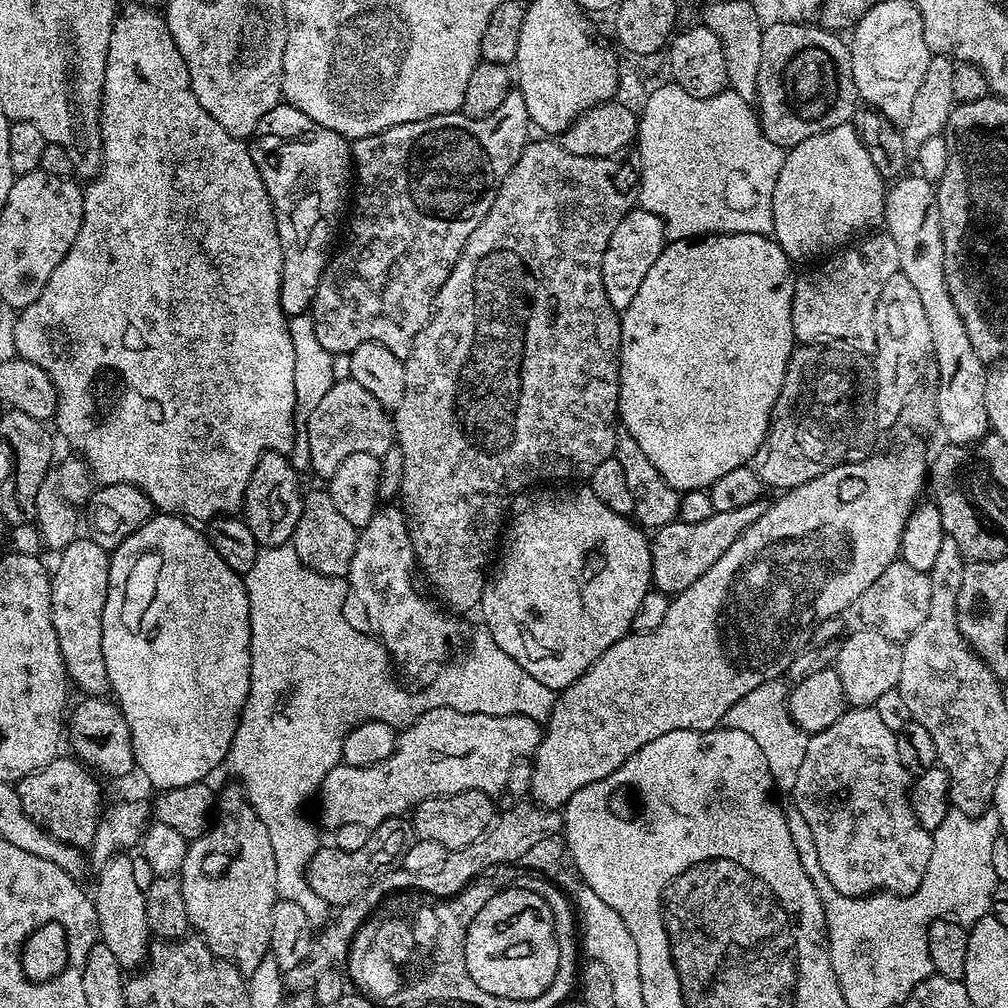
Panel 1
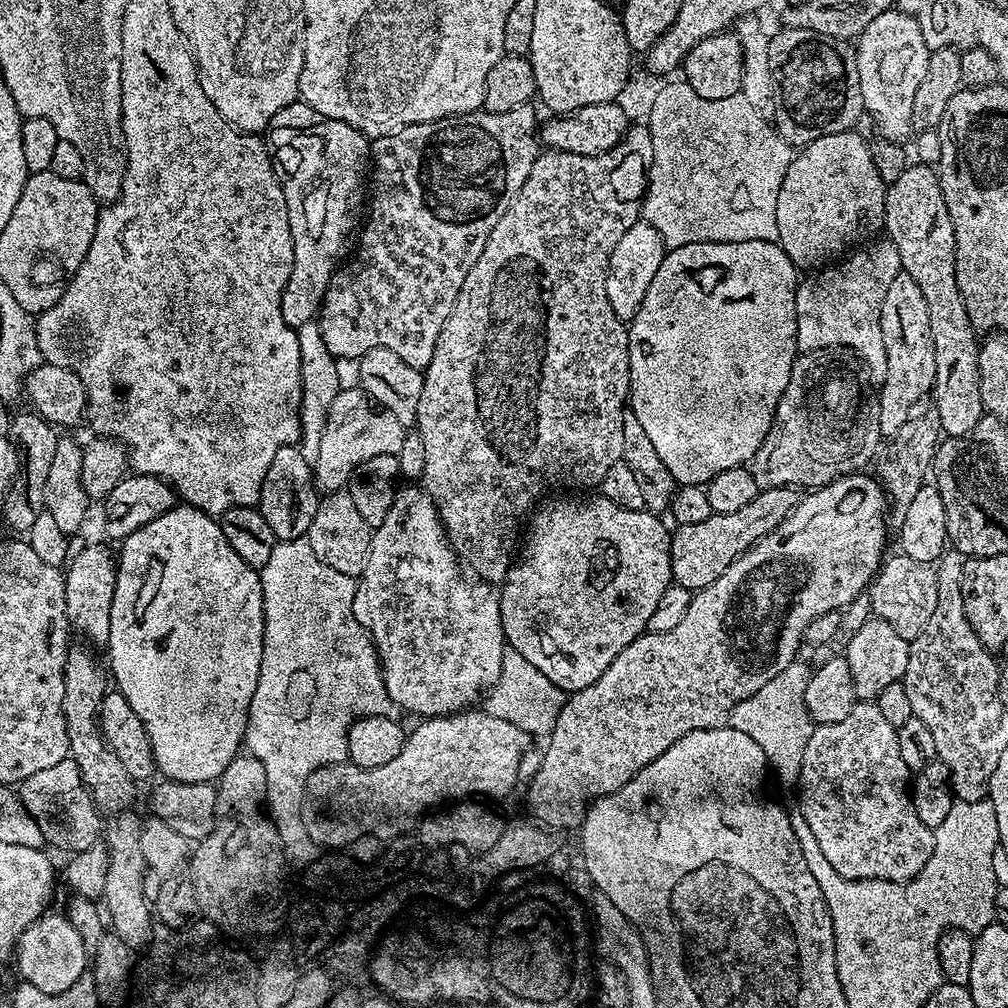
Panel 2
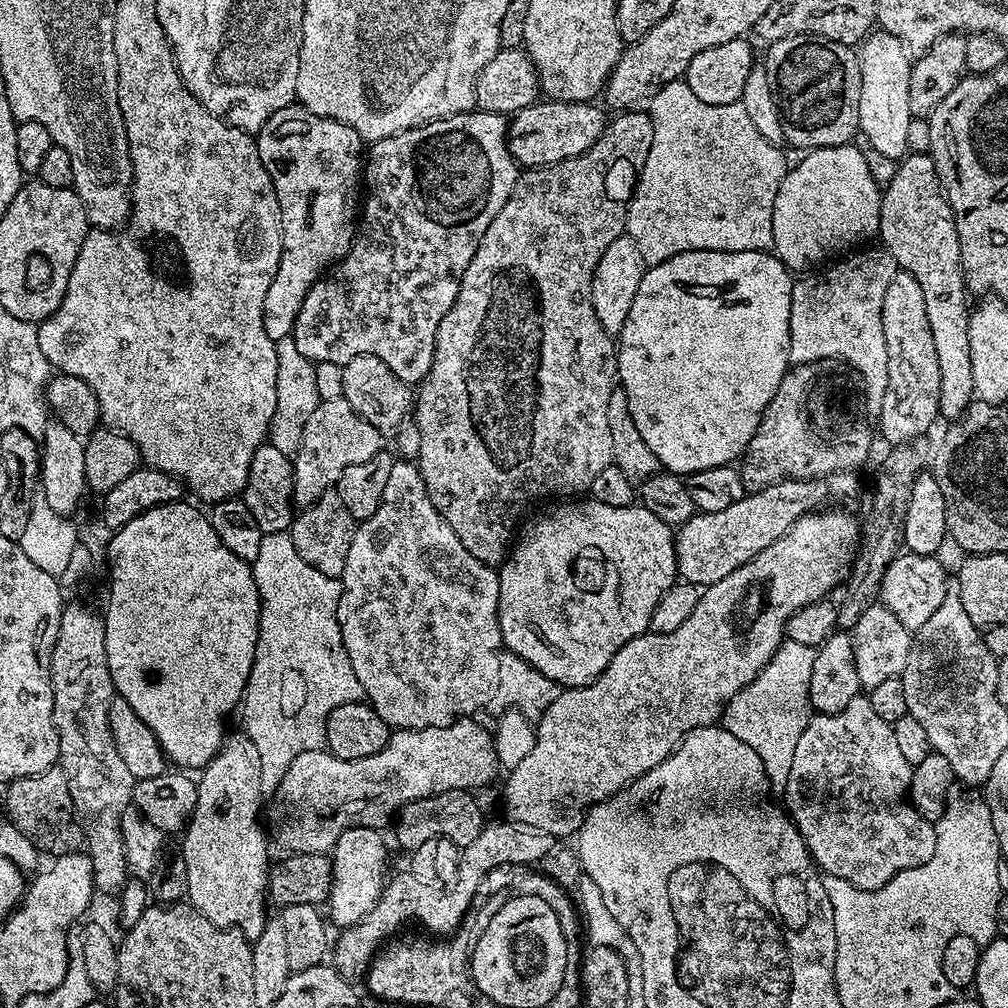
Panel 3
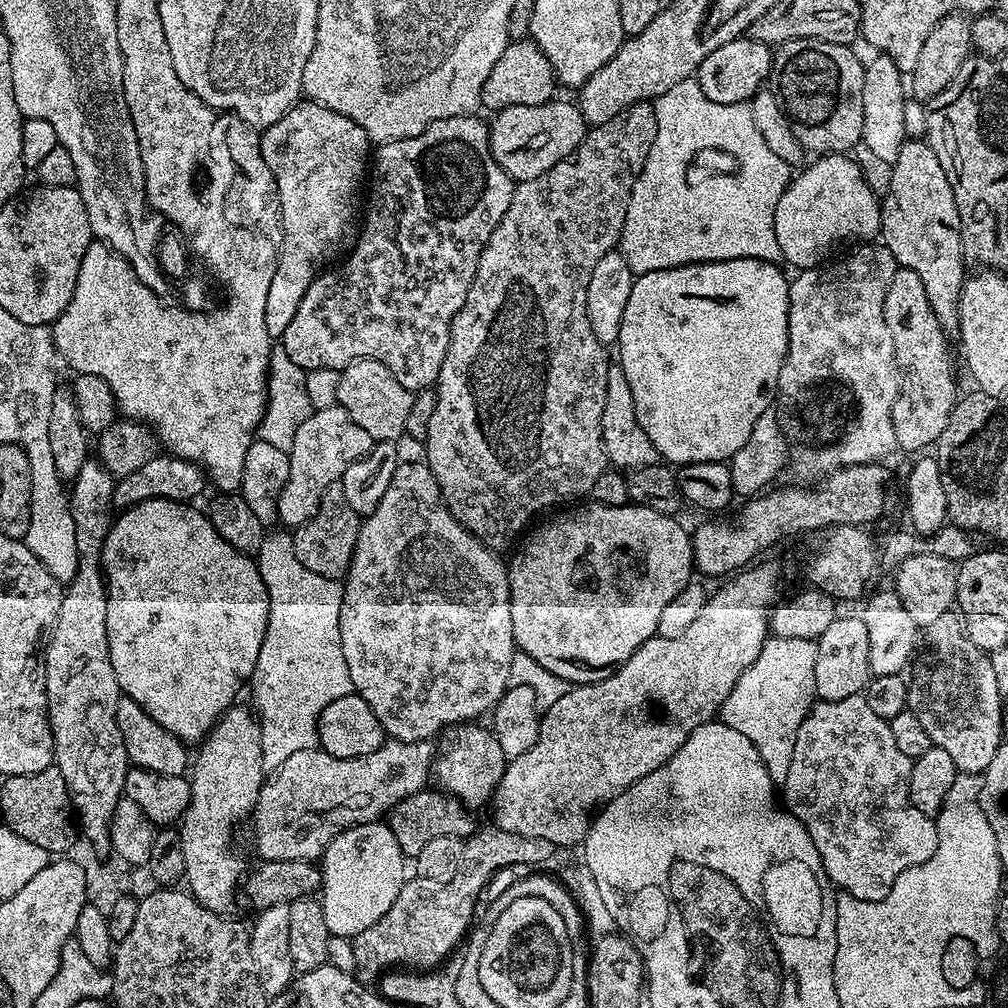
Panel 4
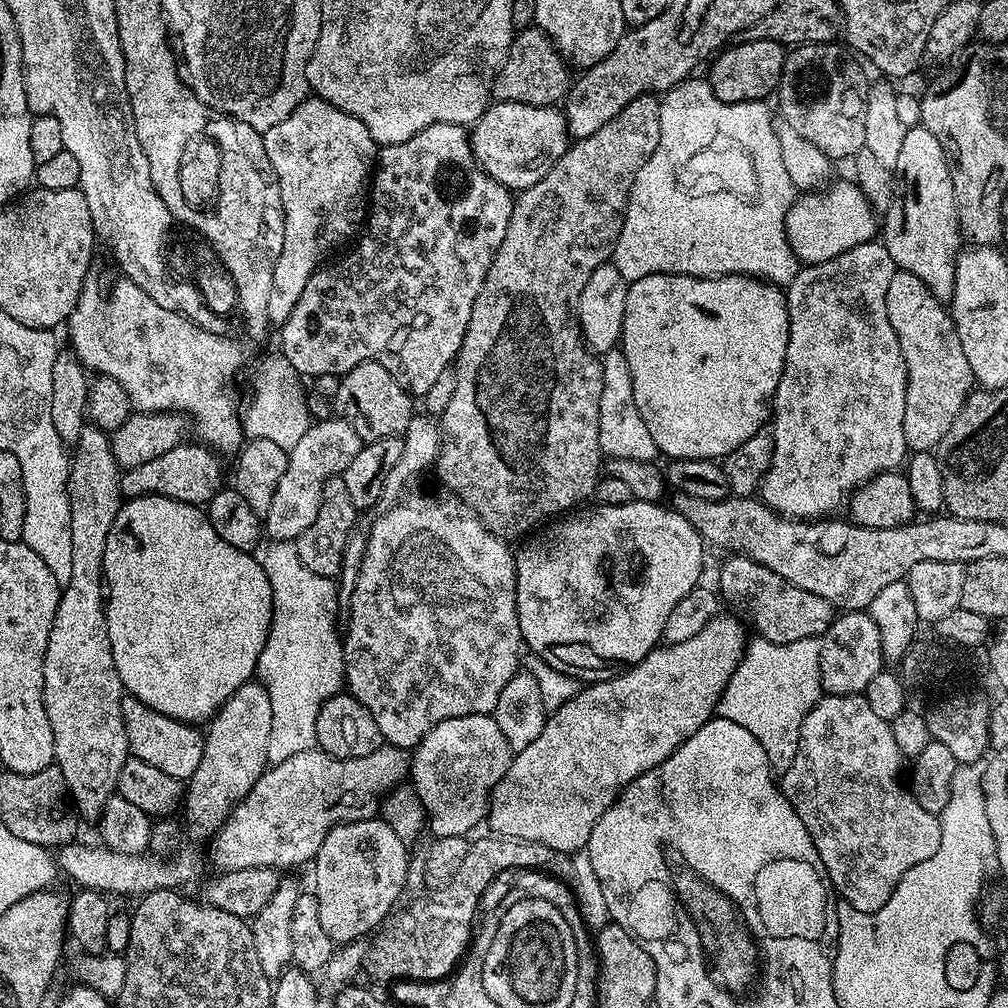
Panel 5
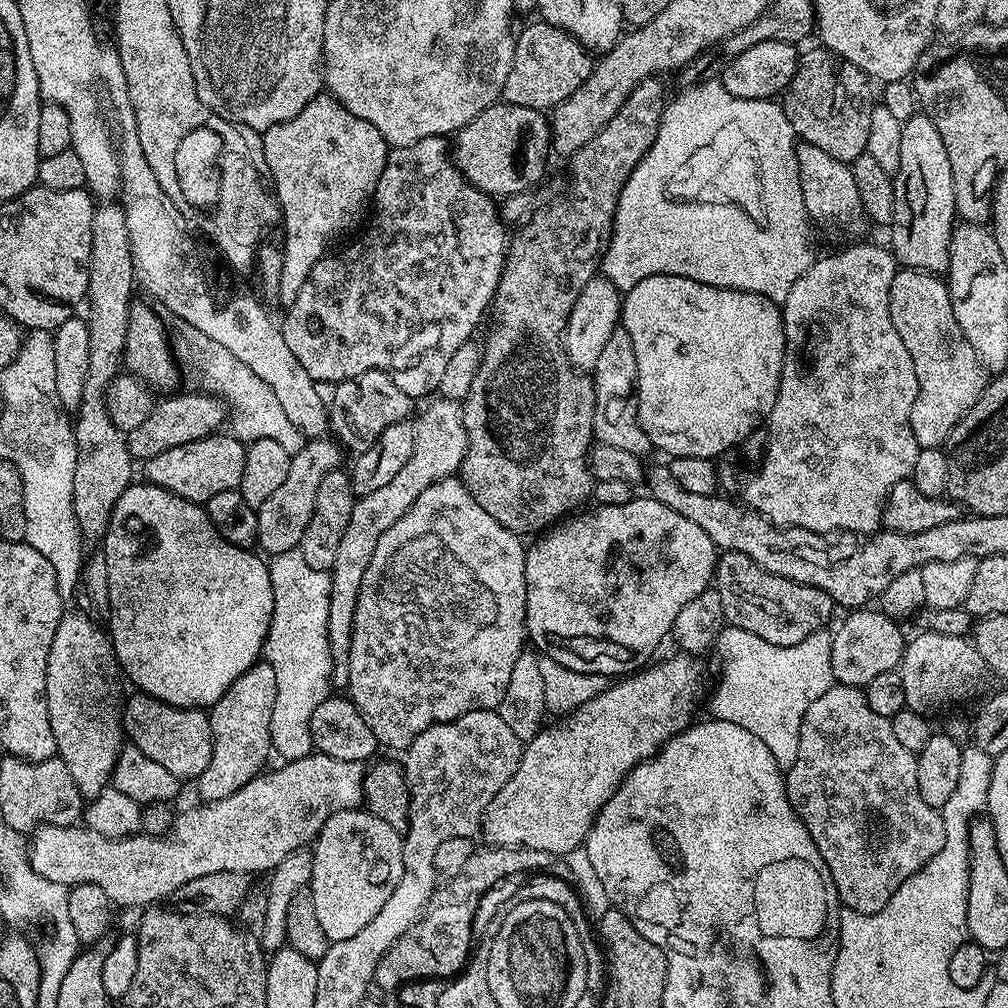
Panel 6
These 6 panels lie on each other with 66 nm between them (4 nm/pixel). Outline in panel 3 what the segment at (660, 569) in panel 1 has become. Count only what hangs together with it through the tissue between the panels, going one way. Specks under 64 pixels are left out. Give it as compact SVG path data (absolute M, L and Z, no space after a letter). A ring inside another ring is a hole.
M855 471L851 472L833 472L827 478L818 480L783 480L777 484L771 484L765 488L759 488L756 492L748 492L734 506L726 506L726 510L714 510L713 512L697 512L696 515L689 518L685 524L679 525L675 529L675 545L677 573L679 579L685 584L694 584L697 586L707 586L722 582L726 574L734 574L738 566L750 562L766 546L778 542L798 518L815 512L828 500L828 495L832 495L836 500L852 500L860 492L860 480L856 477Z

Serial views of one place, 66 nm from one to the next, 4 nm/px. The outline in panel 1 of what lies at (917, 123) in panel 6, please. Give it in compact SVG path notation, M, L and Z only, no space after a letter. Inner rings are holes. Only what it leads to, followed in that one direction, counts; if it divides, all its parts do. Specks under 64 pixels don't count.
M919 174L905 175L897 179L887 189L884 198L883 227L894 243L898 245L900 271L910 278L922 307L926 313L926 322L932 335L932 351L934 364L940 367L938 372L938 422L939 431L944 432L944 440L950 444L976 444L982 437L989 435L988 415L986 414L986 378L988 368L982 358L978 358L970 337L966 334L966 325L954 307L954 298L950 298L950 290L946 286L946 270L944 269L944 251L942 250L942 218L938 214L938 198L933 181Z

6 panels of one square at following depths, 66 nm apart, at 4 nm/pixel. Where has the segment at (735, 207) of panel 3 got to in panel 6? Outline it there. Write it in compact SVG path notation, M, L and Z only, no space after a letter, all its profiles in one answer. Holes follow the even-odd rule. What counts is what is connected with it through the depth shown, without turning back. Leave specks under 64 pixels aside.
M706 80L695 86L685 87L676 97L667 101L664 117L660 120L662 136L656 136L656 140L650 146L650 150L638 162L638 166L622 186L622 194L618 198L618 206L614 214L614 226L612 237L608 243L608 249L604 251L602 261L602 275L610 281L621 293L626 293L642 278L651 276L681 276L690 278L694 282L702 282L706 286L715 288L733 288L734 290L746 290L754 294L762 294L766 298L782 302L786 294L790 294L790 286L810 270L814 259L812 253L812 240L808 237L810 221L808 211L802 202L802 190L800 189L800 175L798 174L798 158L796 157L796 145L798 137L794 126L786 118L783 107L775 99L770 100L743 100L734 98L724 89L723 83L716 80ZM724 120L733 120L736 124L748 127L748 133L756 145L760 147L762 158L766 158L767 186L770 189L770 203L773 207L773 222L771 231L763 232L752 228L748 220L742 219L741 212L732 212L725 208L707 208L702 213L704 224L692 224L701 215L696 208L675 208L668 204L664 196L660 196L659 189L666 188L666 182L670 178L674 166L683 162L689 152L676 150L672 156L672 163L668 161L668 136L672 134L672 128L697 128L698 140L696 144L702 143L702 138L712 128L712 124L724 124Z

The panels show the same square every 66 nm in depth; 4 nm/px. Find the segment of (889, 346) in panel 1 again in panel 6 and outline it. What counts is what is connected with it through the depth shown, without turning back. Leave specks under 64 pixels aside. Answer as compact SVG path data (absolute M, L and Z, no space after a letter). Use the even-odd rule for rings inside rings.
M901 267L896 271L894 282L890 282L890 322L894 322L894 330L898 330L902 346L906 346L910 362L914 362L914 374L918 374L918 396L914 398L914 406L910 410L910 426L914 430L914 438L921 448L940 448L957 422L975 406L983 394L986 369L980 363L978 354L974 354L974 346L966 342L958 326L947 283L939 275L919 272L916 268Z

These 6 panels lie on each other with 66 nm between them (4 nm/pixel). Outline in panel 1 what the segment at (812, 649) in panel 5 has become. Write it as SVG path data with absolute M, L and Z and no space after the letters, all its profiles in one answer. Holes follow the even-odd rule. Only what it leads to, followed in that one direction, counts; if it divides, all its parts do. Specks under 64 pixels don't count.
M771 680L758 686L744 698L738 698L730 710L726 710L723 727L742 730L750 735L762 749L766 757L766 766L770 768L772 782L777 793L791 794L794 782L798 782L798 770L802 767L802 758L806 755L809 733L804 732L792 721L788 713L788 694L790 688L780 680Z

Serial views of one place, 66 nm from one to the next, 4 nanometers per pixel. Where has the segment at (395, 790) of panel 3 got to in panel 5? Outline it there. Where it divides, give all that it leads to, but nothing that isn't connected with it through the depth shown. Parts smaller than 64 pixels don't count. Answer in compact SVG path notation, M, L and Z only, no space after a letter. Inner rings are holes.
M381 746L374 754L362 758L339 760L319 750L294 754L286 762L278 762L264 769L254 782L250 794L239 800L220 829L211 837L212 860L217 869L246 870L250 866L266 866L277 870L292 868L295 864L315 861L318 850L328 831L335 824L349 824L355 820L373 819L380 811L380 802L394 788L399 788L409 779L410 756L405 749Z

